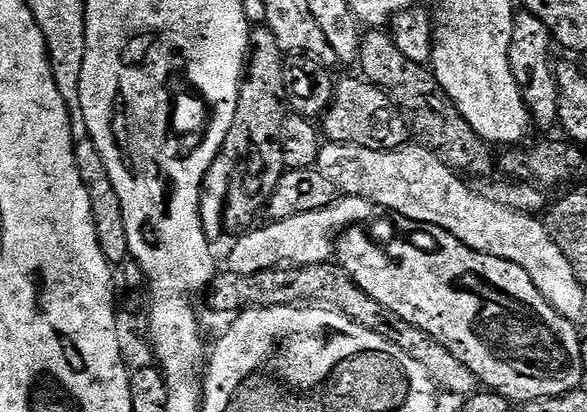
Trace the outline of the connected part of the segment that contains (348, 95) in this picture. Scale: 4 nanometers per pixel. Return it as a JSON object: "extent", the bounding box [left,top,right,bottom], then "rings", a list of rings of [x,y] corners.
{"extent":[322,76,410,150],"rings":[[[360,76],[335,83],[332,102],[322,115],[322,122],[322,134],[327,141],[354,144],[371,150],[396,150],[405,145],[407,138],[404,137],[410,134],[407,117],[397,109],[387,91]]]}

